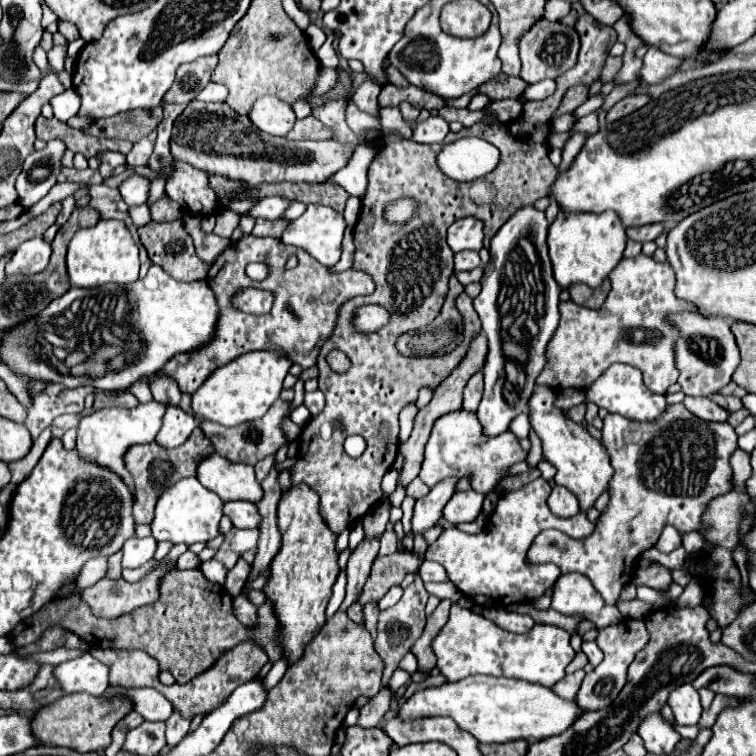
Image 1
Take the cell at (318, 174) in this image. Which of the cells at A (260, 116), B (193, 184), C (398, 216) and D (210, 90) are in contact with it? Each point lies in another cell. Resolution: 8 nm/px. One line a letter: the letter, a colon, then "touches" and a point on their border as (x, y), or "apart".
A: touches (263, 131)
B: touches (192, 166)
C: apart
D: touches (209, 102)

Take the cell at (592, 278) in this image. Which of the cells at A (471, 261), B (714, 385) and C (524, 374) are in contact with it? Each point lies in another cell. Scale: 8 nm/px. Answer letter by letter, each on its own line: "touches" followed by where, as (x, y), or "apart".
A: apart
B: apart
C: touches (550, 259)

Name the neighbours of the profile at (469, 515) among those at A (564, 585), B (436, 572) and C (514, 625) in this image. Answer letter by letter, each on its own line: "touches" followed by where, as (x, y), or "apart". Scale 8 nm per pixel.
A: apart
B: apart
C: apart

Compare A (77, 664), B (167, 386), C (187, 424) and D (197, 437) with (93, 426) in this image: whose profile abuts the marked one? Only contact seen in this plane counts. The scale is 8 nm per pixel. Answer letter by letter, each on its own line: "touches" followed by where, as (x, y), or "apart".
A: apart
B: touches (160, 403)
C: touches (161, 423)
D: touches (125, 465)

